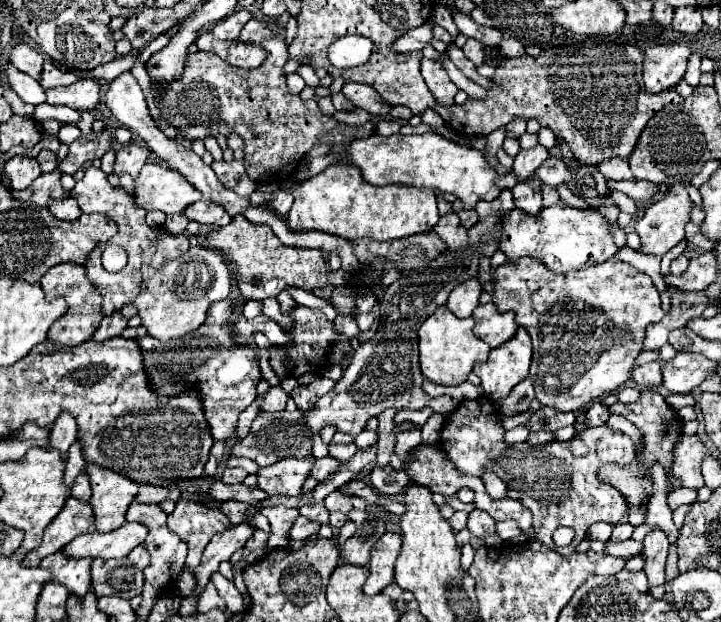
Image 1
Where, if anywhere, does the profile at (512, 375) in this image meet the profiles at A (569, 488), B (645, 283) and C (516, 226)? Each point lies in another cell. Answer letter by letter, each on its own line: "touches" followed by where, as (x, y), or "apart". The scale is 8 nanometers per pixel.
A: touches (489, 398)
B: touches (531, 347)
C: apart

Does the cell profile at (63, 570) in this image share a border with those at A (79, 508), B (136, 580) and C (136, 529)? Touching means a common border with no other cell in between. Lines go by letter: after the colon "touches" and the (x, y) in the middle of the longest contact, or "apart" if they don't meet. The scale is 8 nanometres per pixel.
A: touches (48, 555)
B: touches (90, 573)
C: touches (75, 557)

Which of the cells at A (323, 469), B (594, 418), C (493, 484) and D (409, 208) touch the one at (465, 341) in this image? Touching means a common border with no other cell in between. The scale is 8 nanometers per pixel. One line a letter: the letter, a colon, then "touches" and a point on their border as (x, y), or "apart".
A: apart
B: apart
C: apart
D: apart

